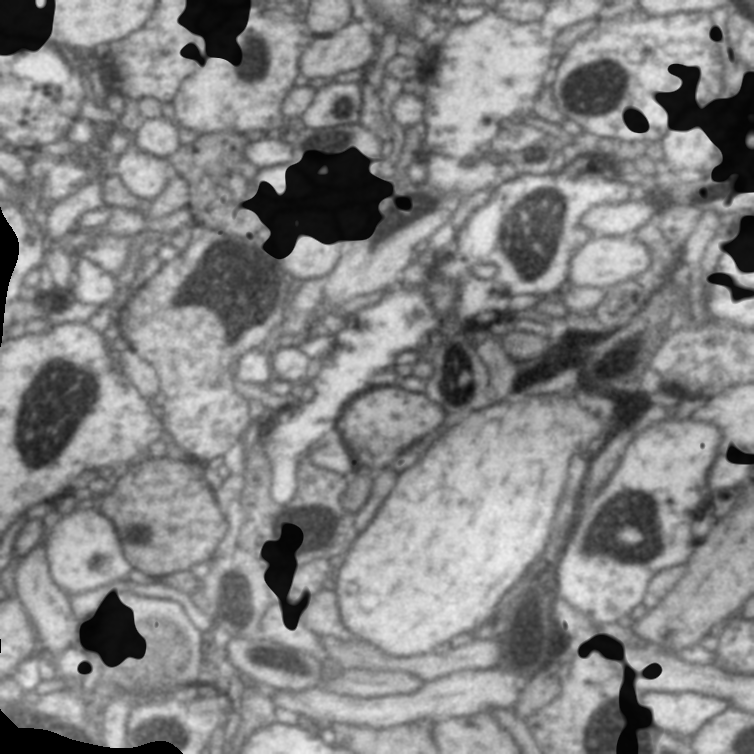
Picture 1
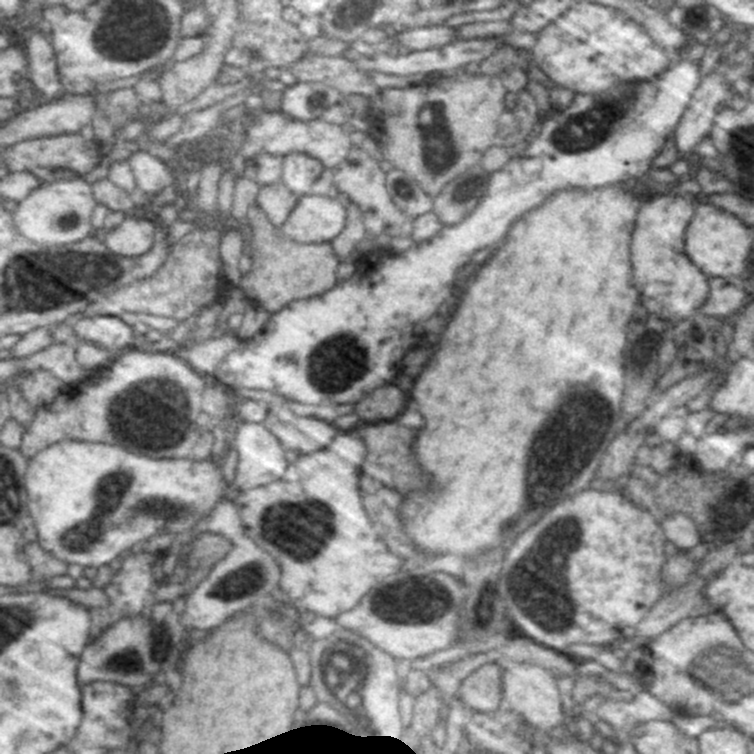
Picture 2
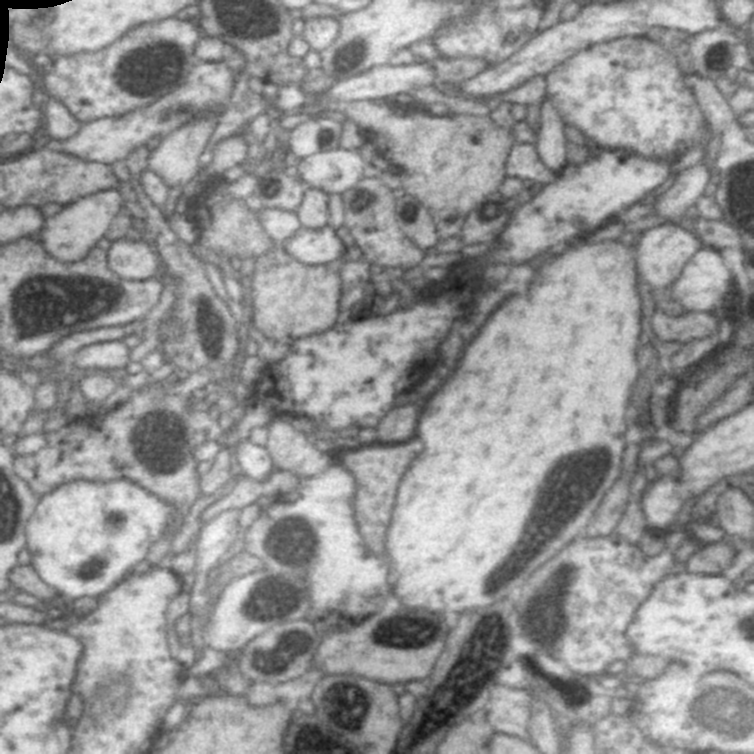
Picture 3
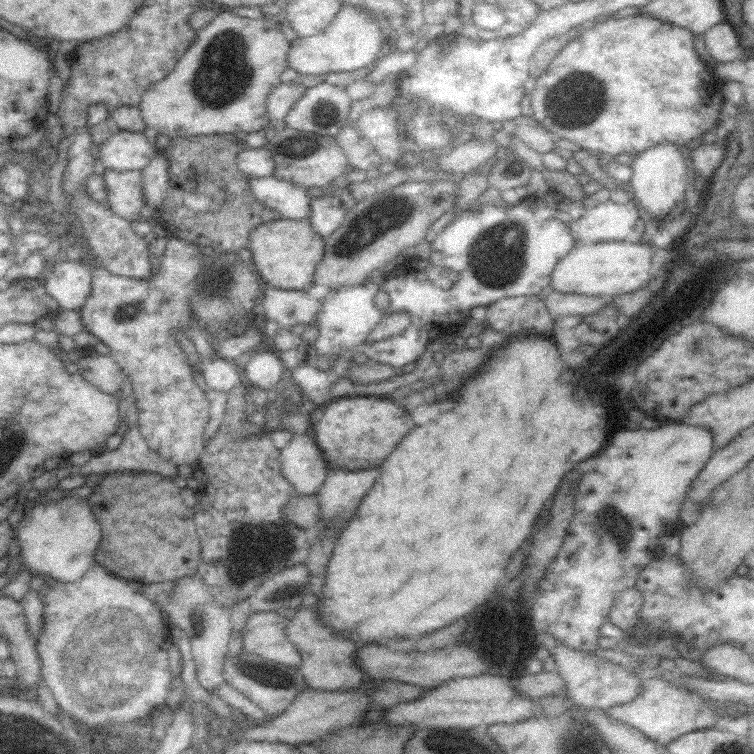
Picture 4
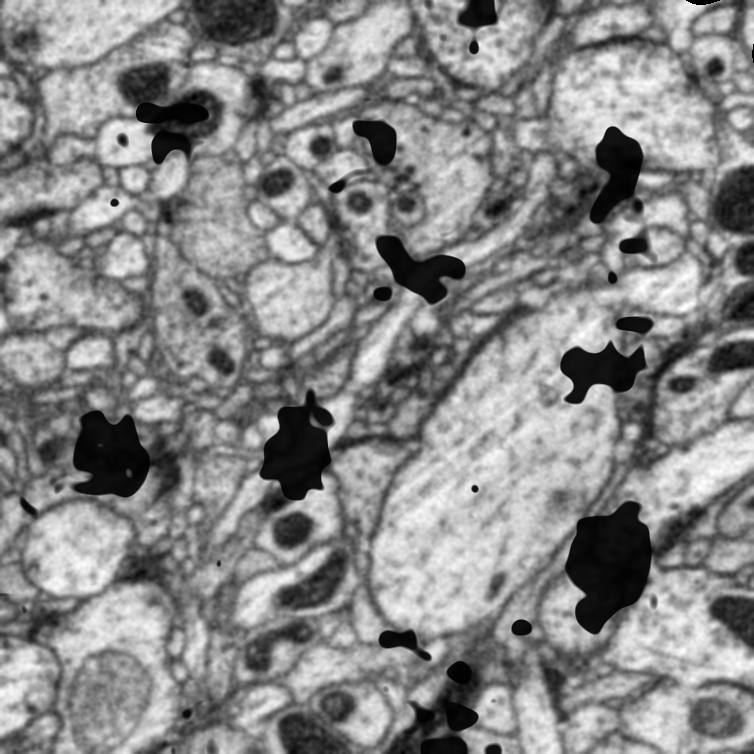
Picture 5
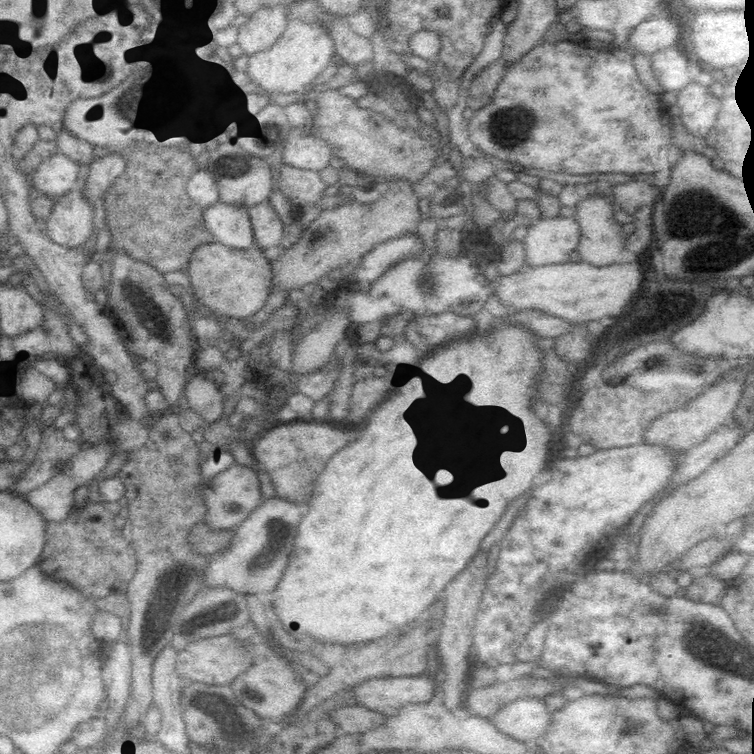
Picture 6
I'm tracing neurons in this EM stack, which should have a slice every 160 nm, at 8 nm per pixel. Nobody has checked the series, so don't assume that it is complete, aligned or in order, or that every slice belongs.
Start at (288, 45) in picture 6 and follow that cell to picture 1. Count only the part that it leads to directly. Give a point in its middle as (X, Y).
(352, 48)

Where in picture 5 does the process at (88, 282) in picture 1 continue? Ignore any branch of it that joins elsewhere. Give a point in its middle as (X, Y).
(96, 352)

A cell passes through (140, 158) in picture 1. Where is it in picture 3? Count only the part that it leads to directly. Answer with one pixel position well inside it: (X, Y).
(136, 260)

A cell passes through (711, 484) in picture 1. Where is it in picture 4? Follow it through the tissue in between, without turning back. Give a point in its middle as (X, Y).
(733, 458)

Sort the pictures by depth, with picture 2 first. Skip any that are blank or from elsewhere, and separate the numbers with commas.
2, 3, 5, 6, 4, 1

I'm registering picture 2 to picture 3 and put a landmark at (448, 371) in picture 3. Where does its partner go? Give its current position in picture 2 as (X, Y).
(436, 342)

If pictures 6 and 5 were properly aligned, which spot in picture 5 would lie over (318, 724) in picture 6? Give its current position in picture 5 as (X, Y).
(393, 737)

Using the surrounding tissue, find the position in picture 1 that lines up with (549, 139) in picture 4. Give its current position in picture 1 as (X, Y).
(577, 123)

